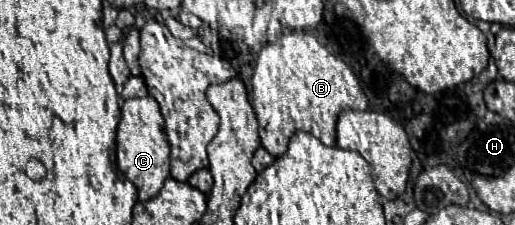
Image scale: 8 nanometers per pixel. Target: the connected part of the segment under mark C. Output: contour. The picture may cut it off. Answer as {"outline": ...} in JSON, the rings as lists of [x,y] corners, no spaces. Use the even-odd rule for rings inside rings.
{"outline":[[[154,97],[126,99],[122,105],[122,117],[118,123],[118,147],[116,147],[118,169],[136,185],[138,199],[148,201],[160,193],[166,177],[170,175],[170,145],[164,133],[164,119]]]}

